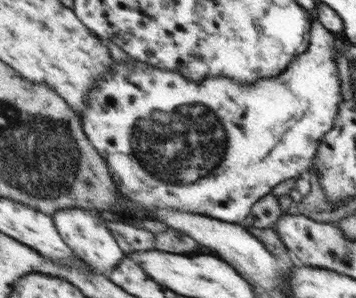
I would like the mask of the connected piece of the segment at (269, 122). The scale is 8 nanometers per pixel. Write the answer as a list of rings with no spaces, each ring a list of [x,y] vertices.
[[[313,19],[310,29],[310,44],[307,46],[307,50],[280,74],[268,78],[258,78],[254,84],[246,84],[246,86],[238,84],[232,78],[226,78],[226,76],[194,82],[194,80],[184,78],[184,74],[180,74],[176,70],[150,66],[139,62],[138,59],[130,58],[126,62],[113,62],[114,71],[106,73],[98,81],[98,85],[88,93],[88,99],[86,99],[88,107],[81,115],[84,131],[87,132],[88,138],[91,139],[99,153],[107,159],[112,178],[115,179],[116,186],[123,197],[142,203],[145,207],[172,207],[196,214],[205,214],[224,222],[246,223],[255,208],[255,202],[270,193],[274,185],[283,180],[307,174],[315,158],[316,149],[319,148],[320,139],[328,133],[328,130],[332,129],[336,116],[336,105],[340,101],[340,82],[338,82],[338,74],[336,74],[336,66],[333,62],[333,57],[337,54],[334,40],[332,32]]]

